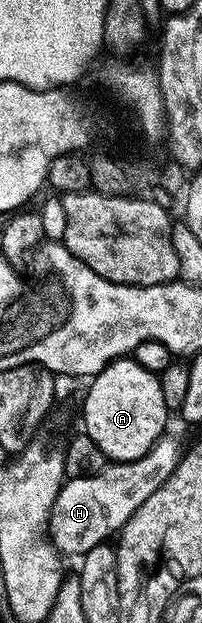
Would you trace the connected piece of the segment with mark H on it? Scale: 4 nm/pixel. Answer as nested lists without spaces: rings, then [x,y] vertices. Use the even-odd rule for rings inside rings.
[[[165,433],[145,455],[134,461],[112,461],[97,475],[69,478],[61,483],[52,512],[48,514],[48,537],[52,546],[61,556],[83,557],[94,545],[109,542],[126,526],[142,501],[172,476],[181,454],[179,441],[171,433]]]

